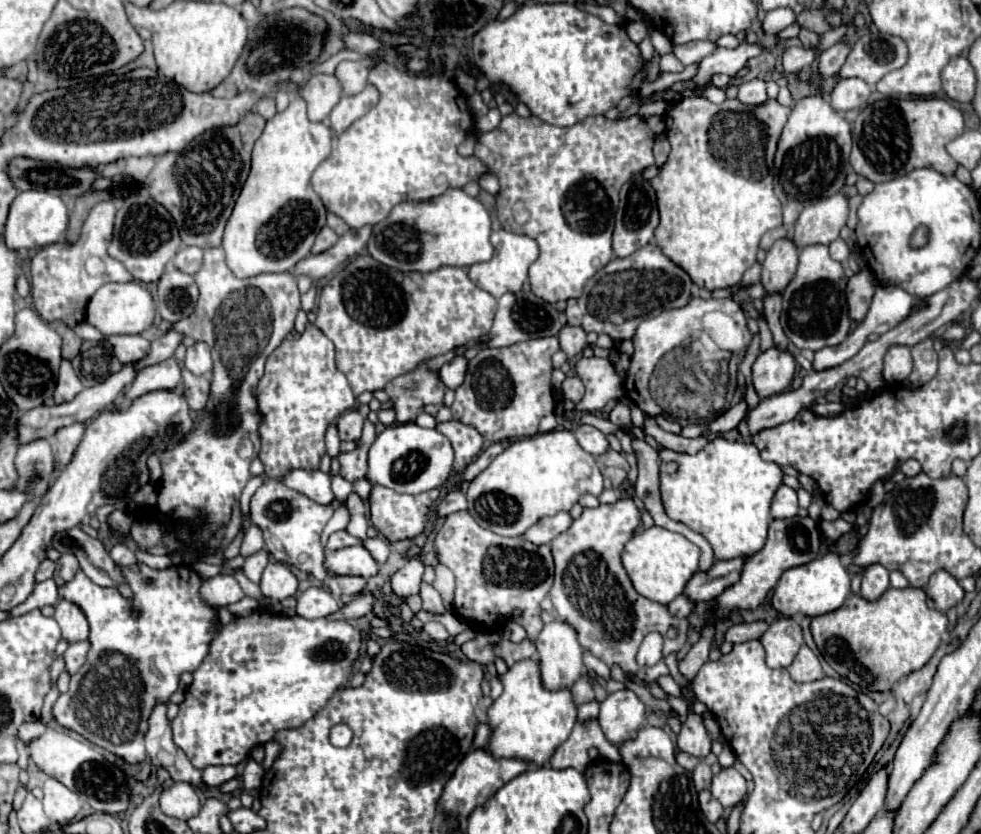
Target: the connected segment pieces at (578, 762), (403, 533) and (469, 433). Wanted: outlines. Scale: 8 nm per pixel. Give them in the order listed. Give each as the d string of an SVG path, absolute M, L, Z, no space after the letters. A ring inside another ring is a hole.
M587 719L587 721L579 721L573 727L573 733L569 735L569 739L565 743L561 743L555 749L555 753L551 755L549 765L553 769L573 767L579 773L583 773L587 769L589 747L597 747L605 759L621 763L619 749L603 735L603 731L599 727L599 721L597 719Z
M373 485L371 495L369 495L371 523L389 541L419 535L423 531L423 527L425 527L423 525L425 523L425 515L429 513L429 507L437 501L437 497L439 497L439 489L431 489L431 491L425 491L425 493L419 493L419 495L403 495L403 493L391 491L389 487Z
M457 419L439 423L437 431L449 437L455 449L455 465L451 475L455 475L459 469L465 469L483 451L483 437L479 435L479 431L475 431L475 427L467 427L465 423L459 423Z

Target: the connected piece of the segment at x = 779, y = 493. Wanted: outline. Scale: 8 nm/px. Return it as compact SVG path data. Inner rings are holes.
M781 485L775 491L773 503L771 503L771 515L773 515L773 519L795 517L797 509L799 509L799 505L797 505L797 493L795 493L795 489L791 489L787 485Z

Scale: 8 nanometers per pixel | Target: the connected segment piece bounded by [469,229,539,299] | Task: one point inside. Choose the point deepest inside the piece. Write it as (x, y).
(506, 271)

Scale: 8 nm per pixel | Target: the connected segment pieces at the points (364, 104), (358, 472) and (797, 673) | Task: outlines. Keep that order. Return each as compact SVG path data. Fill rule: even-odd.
M367 85L359 95L343 95L329 115L329 125L339 135L353 121L363 117L377 101L379 101L379 91L373 85Z
M369 421L365 423L363 435L357 441L357 447L349 453L339 453L339 463L341 463L341 477L345 477L347 481L355 481L355 479L363 479L367 473L368 451L376 439L375 425L371 425Z
M803 645L797 653L797 657L793 659L793 663L787 667L791 679L795 681L817 681L823 677L823 669L819 659L815 657L815 653Z

